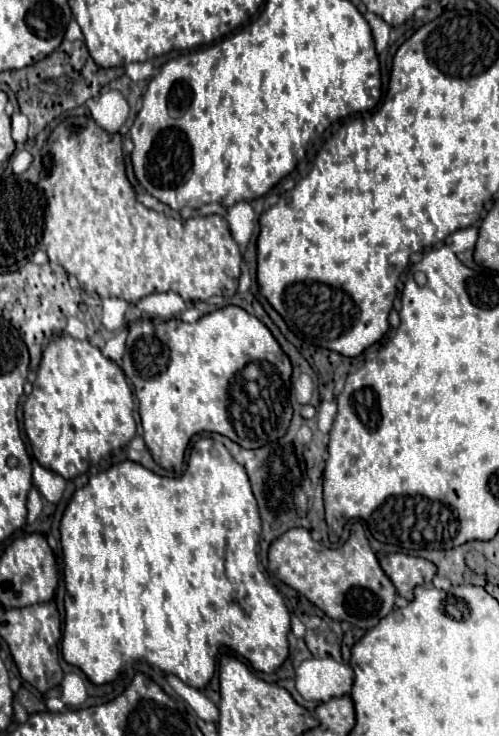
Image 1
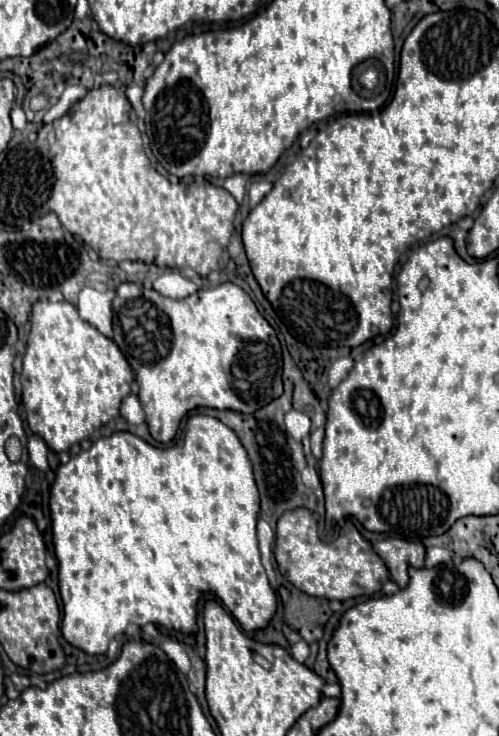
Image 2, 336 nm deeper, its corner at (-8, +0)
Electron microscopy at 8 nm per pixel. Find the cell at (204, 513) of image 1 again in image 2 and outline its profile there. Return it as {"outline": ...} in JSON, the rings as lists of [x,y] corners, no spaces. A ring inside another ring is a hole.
{"outline":[[[209,415],[189,417],[187,431],[185,429],[179,431],[176,443],[167,449],[151,447],[137,435],[123,433],[123,431],[113,433],[111,437],[101,437],[87,451],[81,451],[79,455],[71,457],[67,465],[61,465],[57,469],[57,477],[51,487],[49,507],[51,507],[55,555],[59,561],[59,591],[61,599],[63,599],[61,633],[67,643],[71,643],[73,647],[77,647],[89,655],[105,655],[109,641],[113,637],[125,633],[127,625],[131,625],[131,623],[135,623],[139,627],[153,623],[153,625],[161,625],[171,631],[195,635],[197,633],[197,603],[205,593],[209,593],[217,601],[221,601],[221,605],[231,611],[231,615],[237,619],[237,623],[245,631],[265,629],[277,611],[277,597],[275,597],[275,591],[271,589],[267,573],[261,565],[261,555],[259,547],[257,547],[255,531],[257,531],[257,517],[259,517],[259,497],[257,497],[257,487],[253,481],[251,461],[249,461],[243,445],[239,443],[237,435],[215,417],[209,417]]]}

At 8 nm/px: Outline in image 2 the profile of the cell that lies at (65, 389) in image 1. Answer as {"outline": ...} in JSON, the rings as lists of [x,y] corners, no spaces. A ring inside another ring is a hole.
{"outline":[[[37,301],[31,313],[31,333],[23,357],[21,387],[27,423],[55,453],[91,437],[99,427],[119,417],[121,401],[131,393],[133,371],[121,349],[83,321],[67,301]]]}

